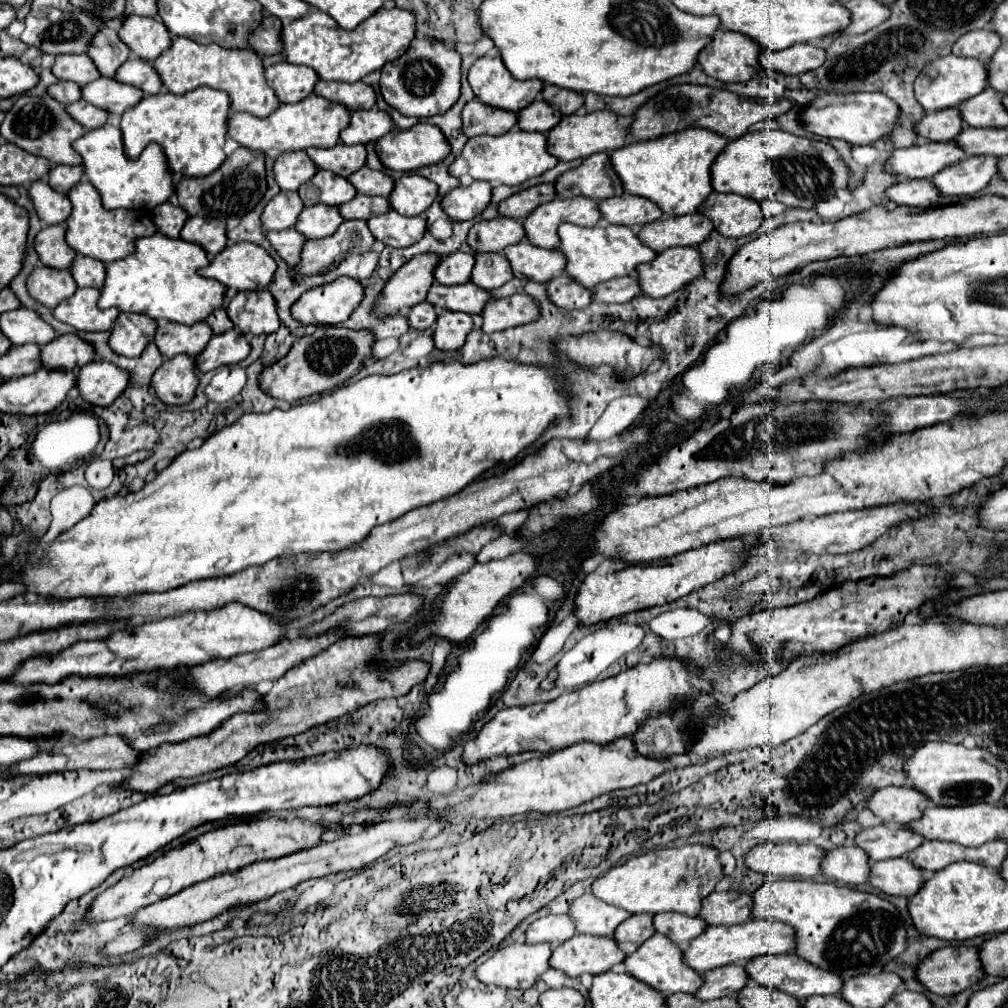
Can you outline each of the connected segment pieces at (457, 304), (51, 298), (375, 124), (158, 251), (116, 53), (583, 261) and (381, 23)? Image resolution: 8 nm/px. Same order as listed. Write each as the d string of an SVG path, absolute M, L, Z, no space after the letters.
M472 281L464 285L436 285L434 283L426 301L432 303L434 307L478 315L484 311L484 305L490 301L490 291L480 289Z
M40 265L28 277L30 295L50 309L60 305L60 301L72 297L76 289L78 285L72 281L70 269L48 269L46 265Z
M376 107L368 111L356 111L350 117L350 125L340 133L340 139L344 145L366 145L384 137L392 127L392 117L386 111Z
M162 233L142 237L136 241L136 251L132 255L108 265L98 307L118 307L120 311L146 313L152 319L168 319L186 325L200 323L212 311L224 307L226 299L226 289L220 281L216 283L198 273L208 263L208 253L198 243L170 239Z
M102 27L92 39L88 55L92 57L92 61L104 77L114 77L118 67L130 57L130 49L120 41L114 29Z
M564 223L558 227L560 235L560 251L566 255L568 265L566 273L572 275L578 283L592 289L592 285L598 285L600 281L608 281L614 277L634 275L636 265L642 265L646 261L652 261L658 253L654 249L648 249L638 237L636 229L628 225L596 225L596 227L580 227L572 223Z
M378 9L372 17L360 23L356 29L346 31L332 21L326 13L312 11L300 19L294 19L282 29L282 43L286 59L296 65L312 67L320 79L356 83L364 75L382 69L388 61L398 59L416 35L416 19L406 9Z

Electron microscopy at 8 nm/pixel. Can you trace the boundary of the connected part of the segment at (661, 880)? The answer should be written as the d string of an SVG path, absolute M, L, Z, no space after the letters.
M702 843L682 847L662 847L644 855L630 857L626 863L612 867L592 883L592 893L602 901L622 907L628 913L662 913L676 911L698 915L702 901L714 891L714 885L724 877L720 851Z

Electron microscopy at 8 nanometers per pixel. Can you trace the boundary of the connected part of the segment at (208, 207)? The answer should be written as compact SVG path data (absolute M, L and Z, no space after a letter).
M238 147L216 171L206 177L174 177L176 195L180 207L188 211L188 215L202 215L226 221L230 217L244 217L250 213L260 199L264 197L266 185L266 165L260 153L252 153L250 149Z

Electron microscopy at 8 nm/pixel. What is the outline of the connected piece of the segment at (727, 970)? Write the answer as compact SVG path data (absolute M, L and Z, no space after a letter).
M726 965L720 969L712 969L704 975L704 985L698 989L698 999L720 999L726 995L734 995L748 983L748 973L740 965Z

